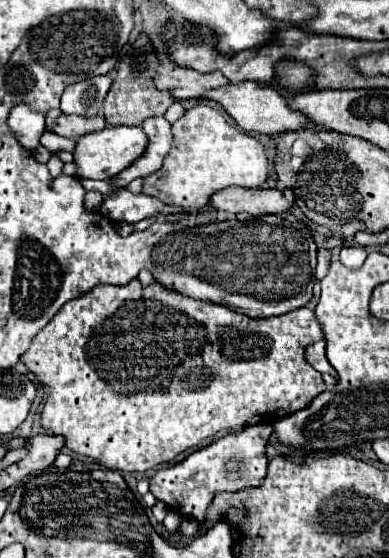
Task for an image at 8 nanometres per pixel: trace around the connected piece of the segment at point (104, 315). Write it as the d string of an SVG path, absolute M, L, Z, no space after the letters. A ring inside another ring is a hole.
M133 280L127 286L95 286L89 294L75 298L67 302L59 314L55 314L45 328L39 330L39 334L31 340L29 350L21 356L21 362L27 366L29 372L35 374L39 382L49 386L49 400L43 406L41 412L41 424L45 430L49 430L55 436L65 438L65 446L73 450L79 456L95 460L99 466L105 466L109 470L119 472L145 472L157 464L171 462L175 456L185 452L187 448L197 446L199 442L217 436L221 430L243 430L253 424L275 424L277 420L305 408L315 394L321 394L325 390L321 374L307 364L303 358L303 352L309 344L325 340L325 332L321 324L317 322L313 310L309 308L297 308L281 316L269 316L269 318L249 318L245 314L237 314L221 304L213 302L201 302L193 300L189 296L183 296L175 290L167 290L153 282L151 286L143 288L139 280Z

